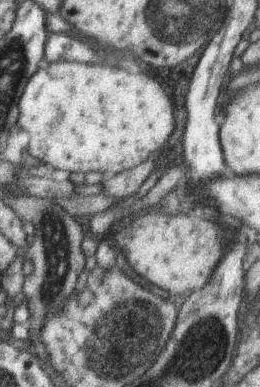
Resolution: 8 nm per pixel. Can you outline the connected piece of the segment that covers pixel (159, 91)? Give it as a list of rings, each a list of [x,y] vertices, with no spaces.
[[[64,61],[43,64],[36,70],[36,73],[32,74],[32,77],[29,77],[24,91],[21,93],[18,107],[17,125],[24,129],[28,133],[28,137],[30,137],[30,145],[28,145],[27,150],[32,157],[40,159],[44,164],[52,165],[54,169],[69,169],[71,171],[82,169],[84,173],[100,171],[120,174],[124,170],[140,165],[150,155],[154,155],[156,151],[164,152],[166,141],[168,141],[168,137],[170,137],[170,133],[174,129],[174,109],[172,109],[172,101],[166,95],[163,85],[147,75],[132,75],[132,73],[126,73],[124,67],[118,69],[118,67],[110,67],[110,65],[88,65],[80,62]]]

